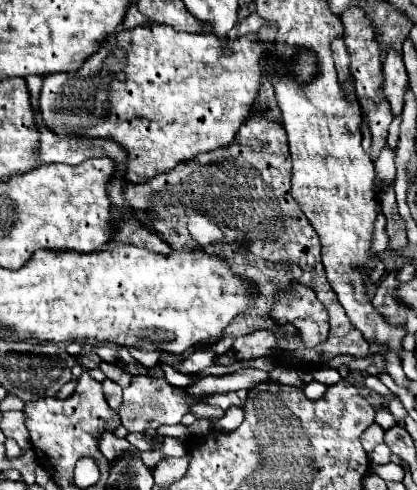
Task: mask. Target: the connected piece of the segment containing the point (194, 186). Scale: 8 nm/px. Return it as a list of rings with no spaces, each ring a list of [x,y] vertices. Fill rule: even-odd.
[[[254,115],[240,127],[232,145],[202,153],[190,161],[184,161],[170,173],[162,173],[146,183],[130,183],[124,187],[124,193],[128,203],[136,209],[136,217],[144,225],[154,225],[158,219],[176,219],[176,225],[188,227],[182,239],[188,241],[190,237],[190,241],[196,241],[182,247],[196,245],[208,253],[222,255],[234,261],[232,269],[238,271],[238,275],[258,281],[260,299],[246,313],[238,315],[220,339],[246,335],[256,329],[278,327],[282,329],[276,333],[278,347],[292,351],[300,363],[320,365],[342,353],[367,358],[370,356],[369,344],[364,341],[362,333],[350,325],[342,305],[338,305],[338,299],[326,281],[318,233],[314,233],[314,227],[310,221],[306,221],[300,205],[290,195],[290,179],[292,159],[282,123]],[[270,151],[276,155],[270,155]],[[284,281],[310,285],[324,303],[330,324],[324,343],[306,349],[298,337],[284,331],[290,329],[290,325],[274,325],[274,321],[270,321],[268,313],[274,303],[274,287],[282,285]]]

